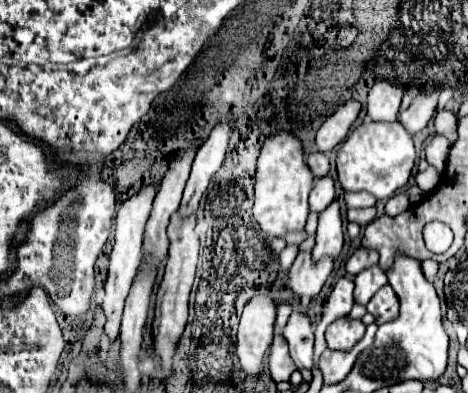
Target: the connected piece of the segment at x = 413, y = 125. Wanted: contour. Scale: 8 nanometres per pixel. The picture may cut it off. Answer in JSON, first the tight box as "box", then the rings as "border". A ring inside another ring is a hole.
{"box":[398,91,440,135],"border":[[[436,91],[436,93],[428,95],[428,97],[416,97],[412,101],[412,105],[398,115],[398,121],[402,123],[402,127],[410,135],[416,135],[418,131],[422,131],[428,125],[428,121],[434,117],[436,103],[438,103],[438,93],[440,91]]]}

